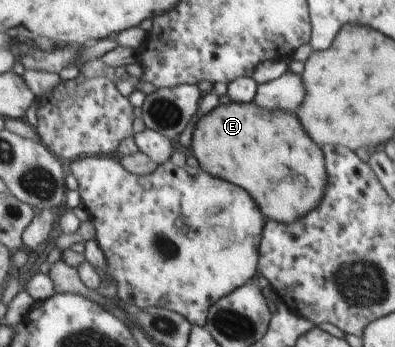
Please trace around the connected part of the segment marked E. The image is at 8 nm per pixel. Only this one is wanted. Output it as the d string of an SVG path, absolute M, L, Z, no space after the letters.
M221 104L196 122L195 130L192 130L191 150L205 172L247 188L247 192L251 192L251 196L255 196L255 200L263 204L263 212L267 212L269 222L275 220L281 224L291 224L314 211L325 199L326 189L329 187L326 158L323 158L321 148L303 132L297 118L296 114L287 111L261 110L255 104Z

